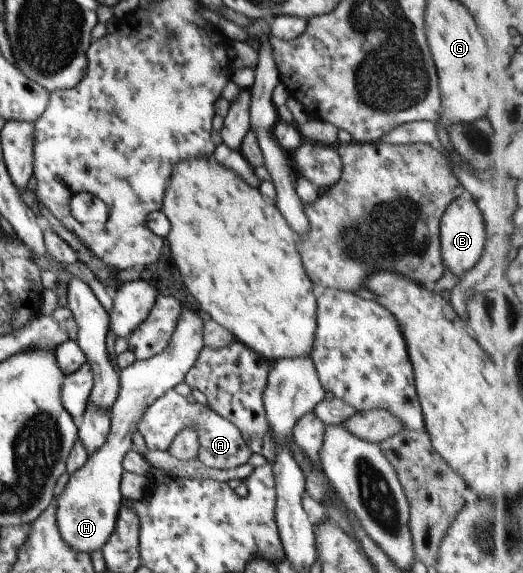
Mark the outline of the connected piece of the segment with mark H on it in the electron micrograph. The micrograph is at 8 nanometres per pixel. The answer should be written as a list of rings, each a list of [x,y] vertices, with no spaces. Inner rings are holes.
[[[180,303],[180,307],[182,313],[168,347],[146,361],[135,361],[119,373],[119,392],[110,413],[109,438],[86,459],[78,471],[72,473],[64,491],[54,498],[56,525],[60,535],[78,553],[88,553],[91,556],[108,541],[122,504],[122,460],[128,451],[132,451],[132,435],[138,431],[138,423],[152,403],[185,381],[186,373],[192,369],[204,347],[204,321],[193,307],[188,307],[185,303]]]

